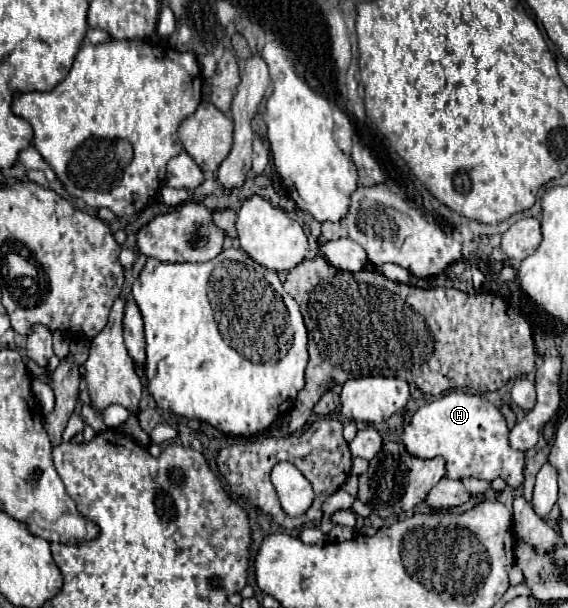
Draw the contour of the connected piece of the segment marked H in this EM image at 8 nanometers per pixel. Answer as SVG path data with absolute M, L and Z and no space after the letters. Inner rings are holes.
M449 392L439 400L423 404L405 424L399 442L415 458L441 456L447 462L447 476L461 480L473 476L485 482L503 478L509 486L523 482L523 452L509 446L509 430L503 414L483 396Z

